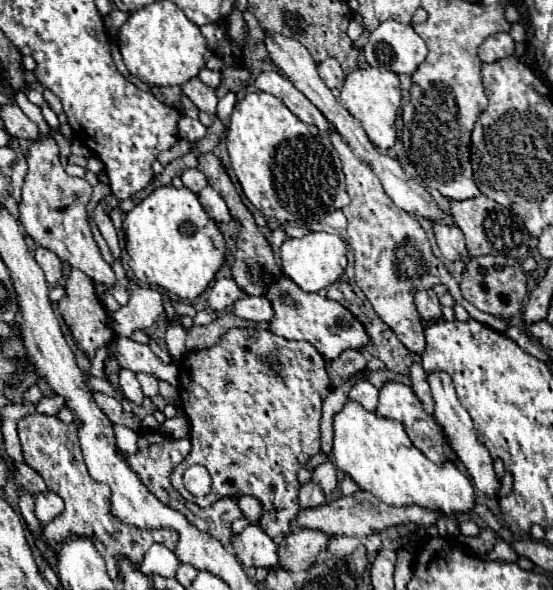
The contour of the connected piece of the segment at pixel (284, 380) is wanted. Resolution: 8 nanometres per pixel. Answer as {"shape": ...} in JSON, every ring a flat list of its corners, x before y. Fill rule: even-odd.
{"shape":[[233,328,221,342,207,350,189,352,179,362,179,402,185,416,191,422,191,452,177,464,169,476,173,488,189,502,201,508,211,506,225,496,251,494,261,500,263,516,259,520,263,532,271,538,291,532,291,518,299,512,299,482,297,468,303,468,307,460,321,450,321,404,331,392,331,382,325,372,323,356,309,344,281,338,269,330],[191,464,203,464,213,480,211,494,207,498,191,496,183,486,183,470]]}

